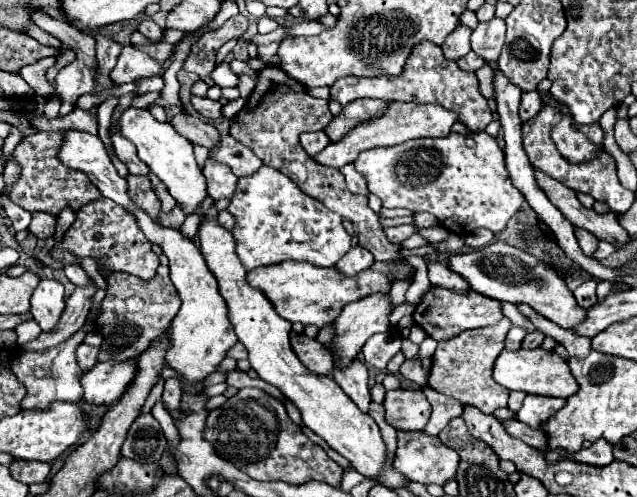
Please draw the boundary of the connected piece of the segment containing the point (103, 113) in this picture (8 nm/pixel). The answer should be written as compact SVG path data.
M110 95L102 105L98 105L98 135L102 137L102 141L106 143L106 151L112 155L112 143L110 143L110 119L112 119L112 111L118 105L118 97Z

